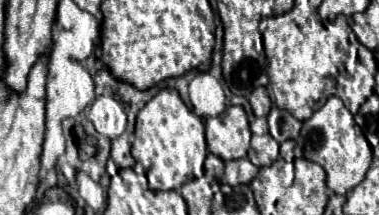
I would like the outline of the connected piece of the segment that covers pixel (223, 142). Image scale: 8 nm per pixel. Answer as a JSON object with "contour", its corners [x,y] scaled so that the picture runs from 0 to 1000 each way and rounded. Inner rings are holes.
{"contour":[[[604,493],[583,540],[541,558],[541,642],[551,707],[583,744],[646,735],[662,605],[641,493]]]}

